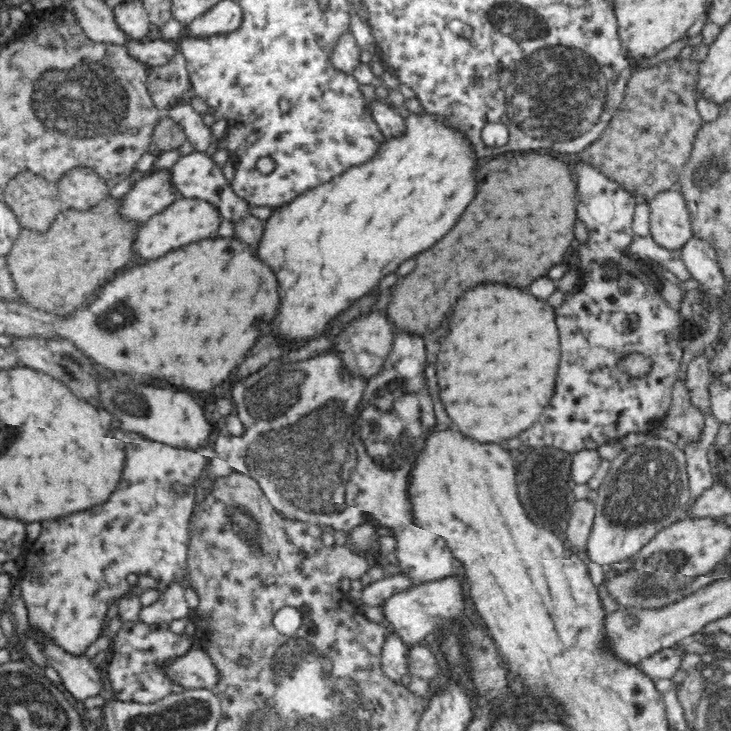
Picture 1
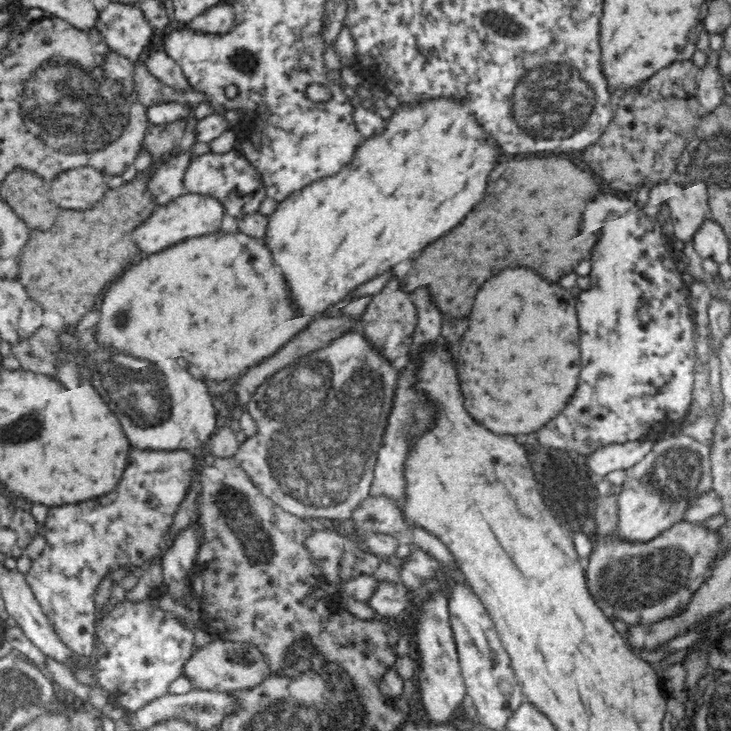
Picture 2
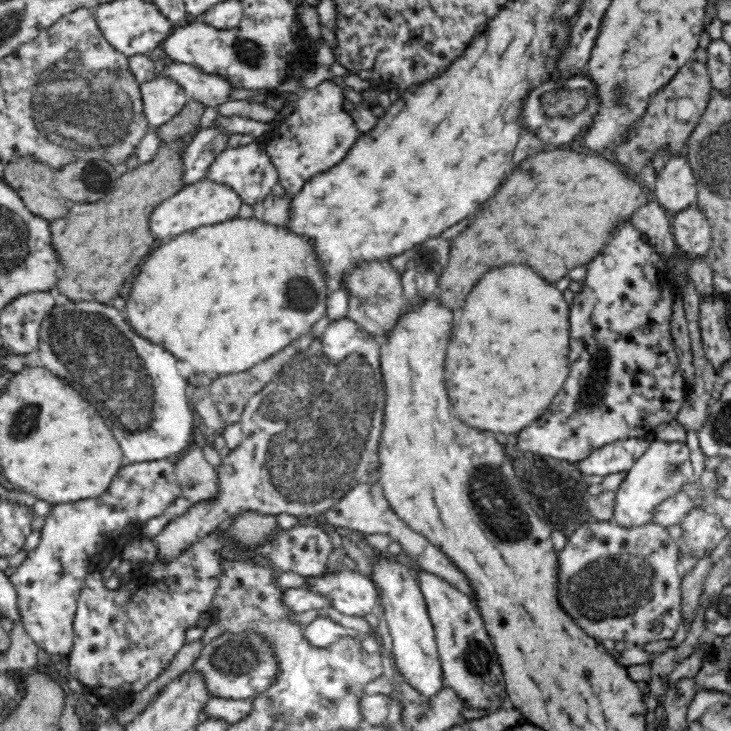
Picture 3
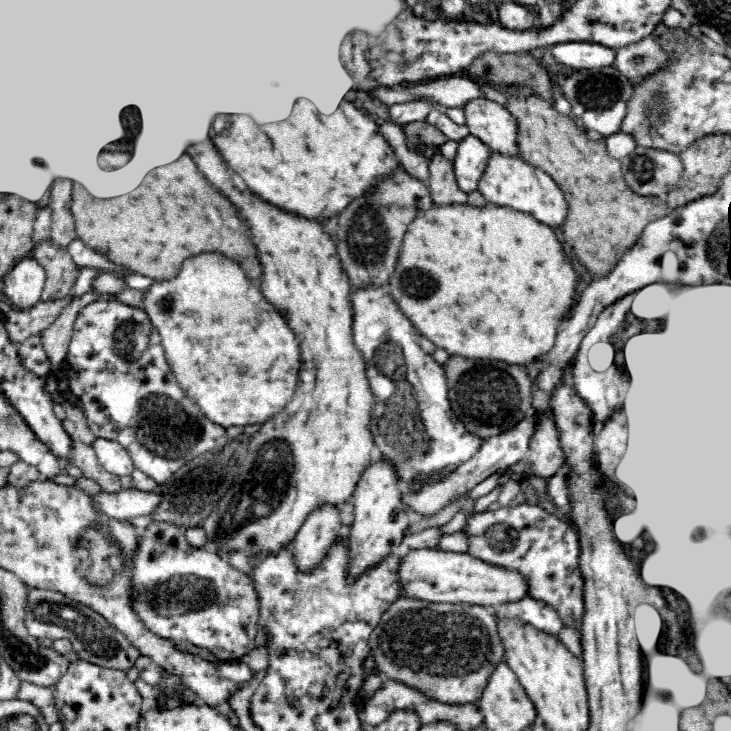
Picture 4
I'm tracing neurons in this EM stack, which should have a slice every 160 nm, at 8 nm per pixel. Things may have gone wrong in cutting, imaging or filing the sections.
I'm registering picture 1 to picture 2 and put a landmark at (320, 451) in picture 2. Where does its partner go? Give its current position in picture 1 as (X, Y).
(300, 453)

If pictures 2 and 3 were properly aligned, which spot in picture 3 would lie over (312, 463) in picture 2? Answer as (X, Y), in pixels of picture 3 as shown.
(301, 467)

